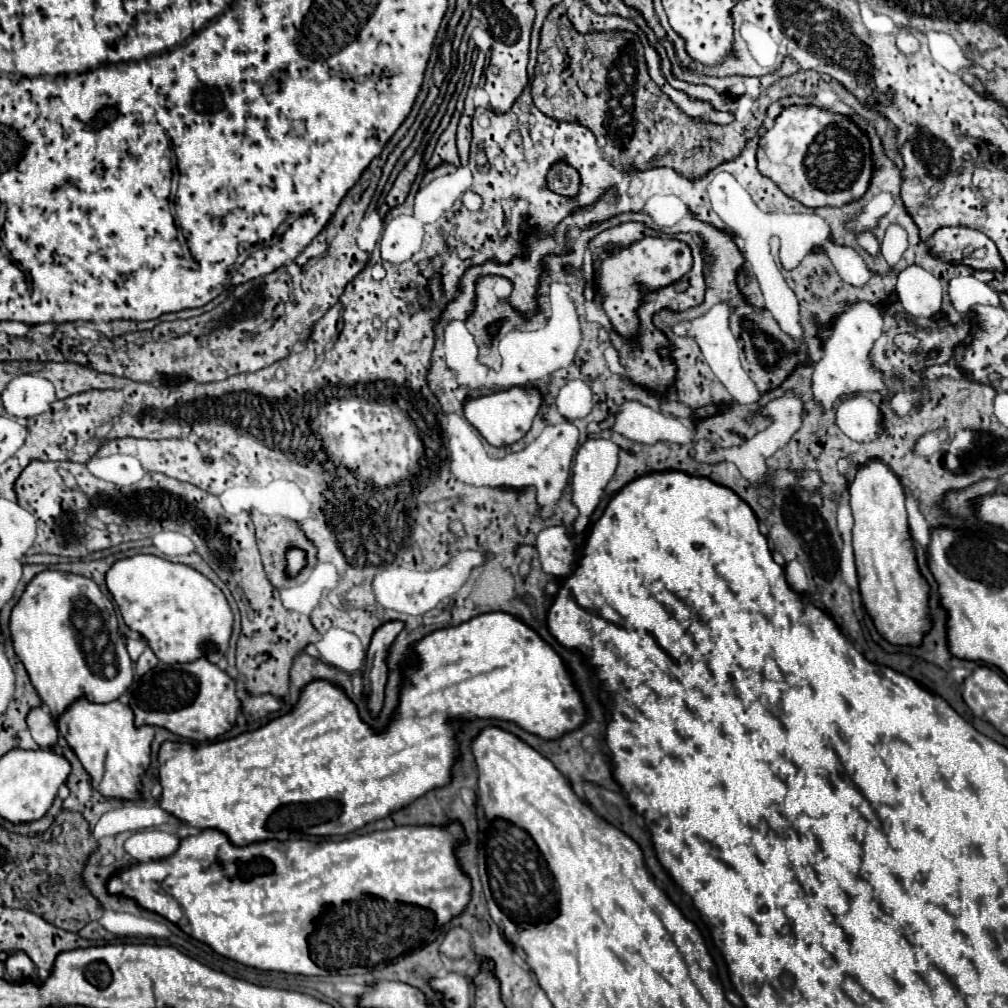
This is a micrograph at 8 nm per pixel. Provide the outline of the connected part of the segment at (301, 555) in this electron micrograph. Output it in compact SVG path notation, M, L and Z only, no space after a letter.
M289 550L287 552L287 572L289 574L297 574L301 568L303 568L303 564L305 564L305 552L301 552L301 550Z

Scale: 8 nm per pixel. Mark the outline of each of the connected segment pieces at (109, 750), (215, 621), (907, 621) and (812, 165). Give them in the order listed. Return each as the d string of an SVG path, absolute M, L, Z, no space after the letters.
M85 696L77 698L63 714L55 720L59 734L67 740L73 752L79 756L83 768L89 772L93 786L109 798L133 800L139 798L139 776L151 762L151 740L153 726L135 726L133 710L121 700L97 704Z
M137 554L113 562L105 580L125 624L147 640L159 660L175 664L207 658L217 664L225 656L233 614L225 594L201 572L151 554Z
M871 458L869 464L859 466L853 480L849 482L849 504L853 512L853 550L855 550L855 564L859 574L859 592L865 602L867 612L871 614L877 630L893 644L921 644L923 634L929 630L927 618L927 600L929 600L929 586L921 578L915 552L909 538L909 524L907 524L907 510L905 510L905 496L899 478L895 472L879 458Z
M815 106L809 108L787 108L771 130L759 142L757 152L757 168L763 176L771 178L785 194L799 200L805 206L843 206L861 198L869 186L871 178L871 156L869 156L869 140L867 136L845 116L823 112Z

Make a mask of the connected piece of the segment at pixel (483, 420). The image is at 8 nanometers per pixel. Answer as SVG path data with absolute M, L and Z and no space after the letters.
M511 388L505 392L495 392L475 400L467 400L465 418L479 430L479 434L491 446L507 446L527 434L539 410L539 404L541 404L541 394L535 388Z

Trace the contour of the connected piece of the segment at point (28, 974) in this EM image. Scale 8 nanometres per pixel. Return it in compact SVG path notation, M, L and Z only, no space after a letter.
M15 952L7 958L5 962L5 970L7 970L7 976L11 978L11 982L19 984L23 980L33 980L33 982L39 982L37 978L37 970L35 970L35 964L31 962L31 958L23 952Z

